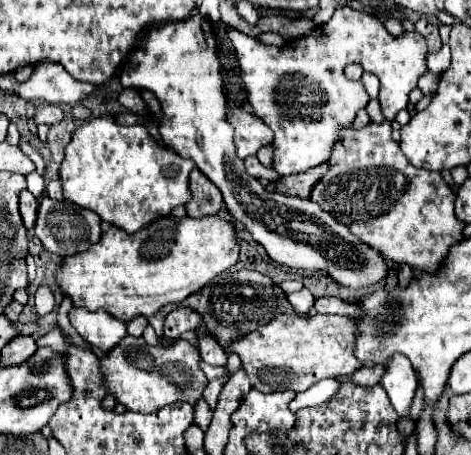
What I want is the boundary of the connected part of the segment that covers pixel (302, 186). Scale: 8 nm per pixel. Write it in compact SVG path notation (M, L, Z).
M327 163L315 167L315 169L309 169L307 173L297 173L297 175L289 175L289 177L281 177L275 183L275 191L281 191L283 187L287 189L295 189L297 187L297 197L309 197L313 185L323 177L323 173L327 171Z

